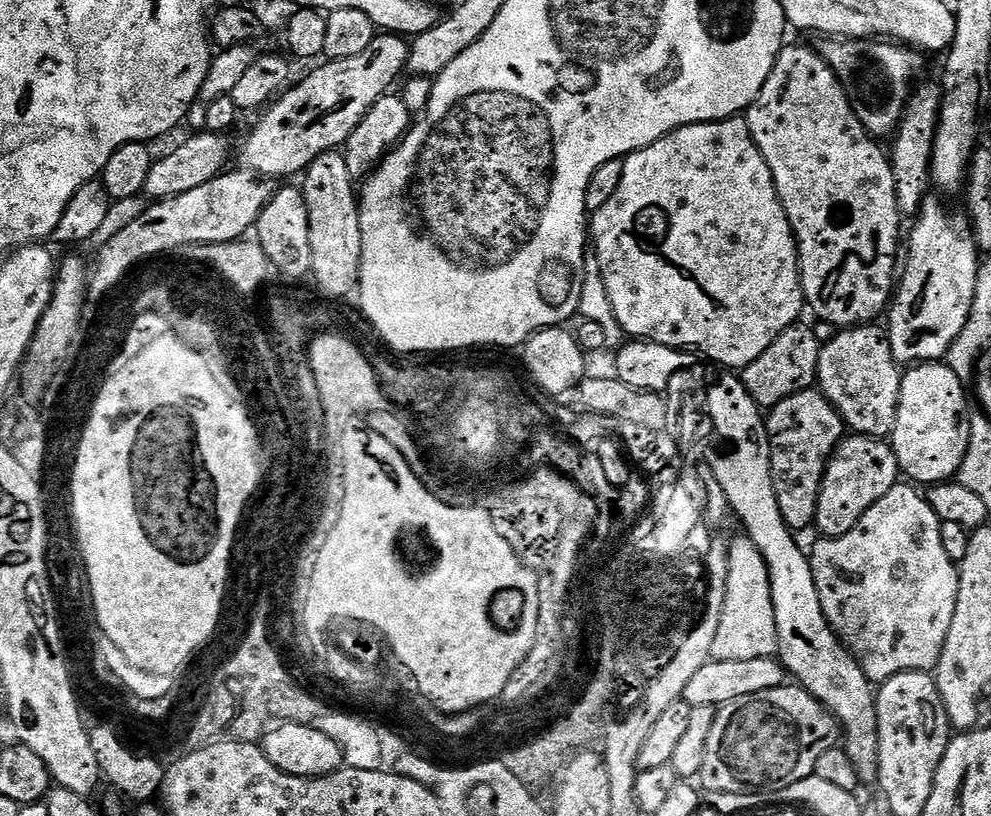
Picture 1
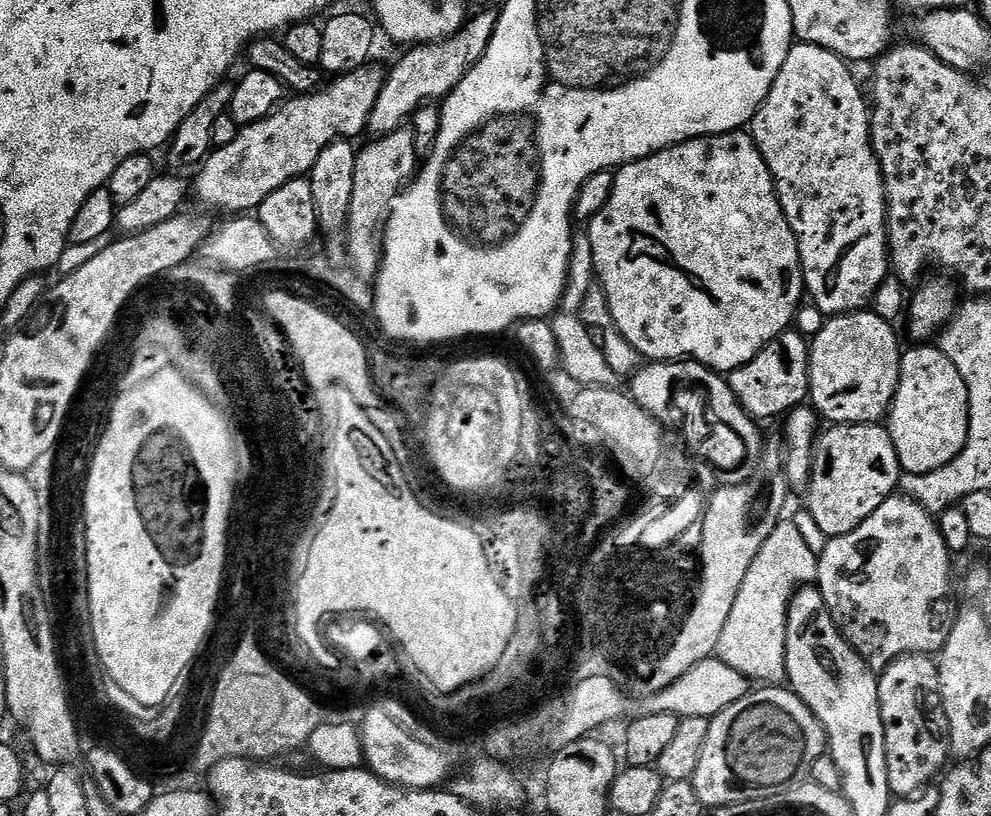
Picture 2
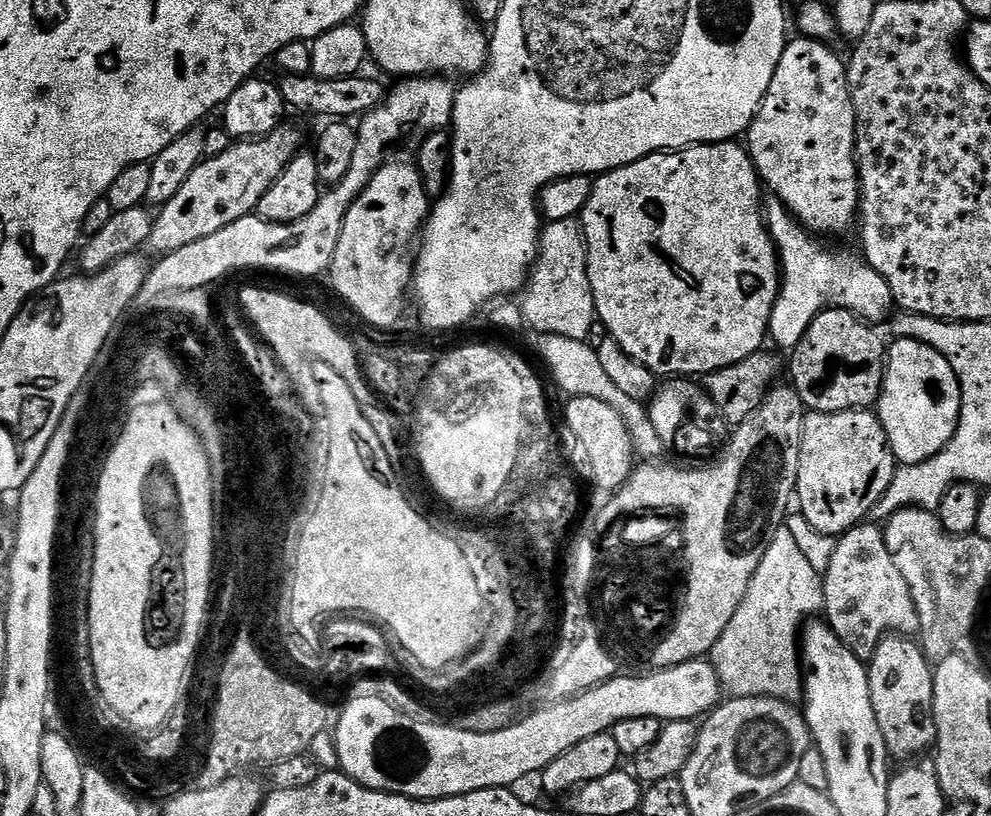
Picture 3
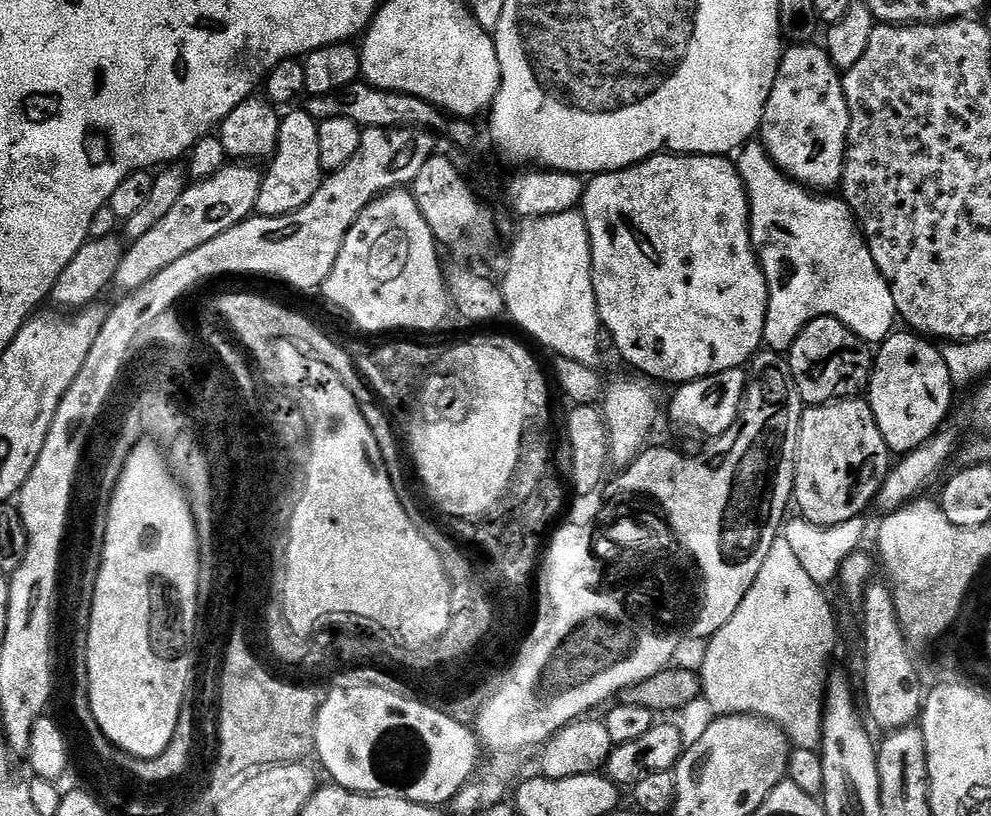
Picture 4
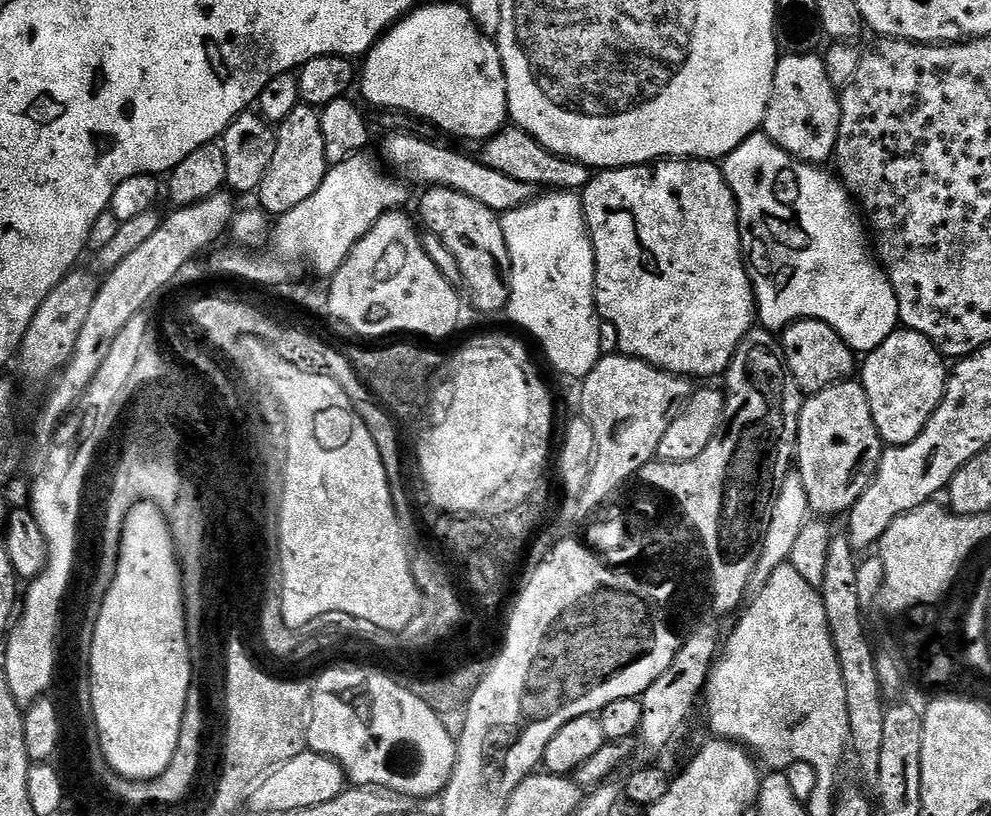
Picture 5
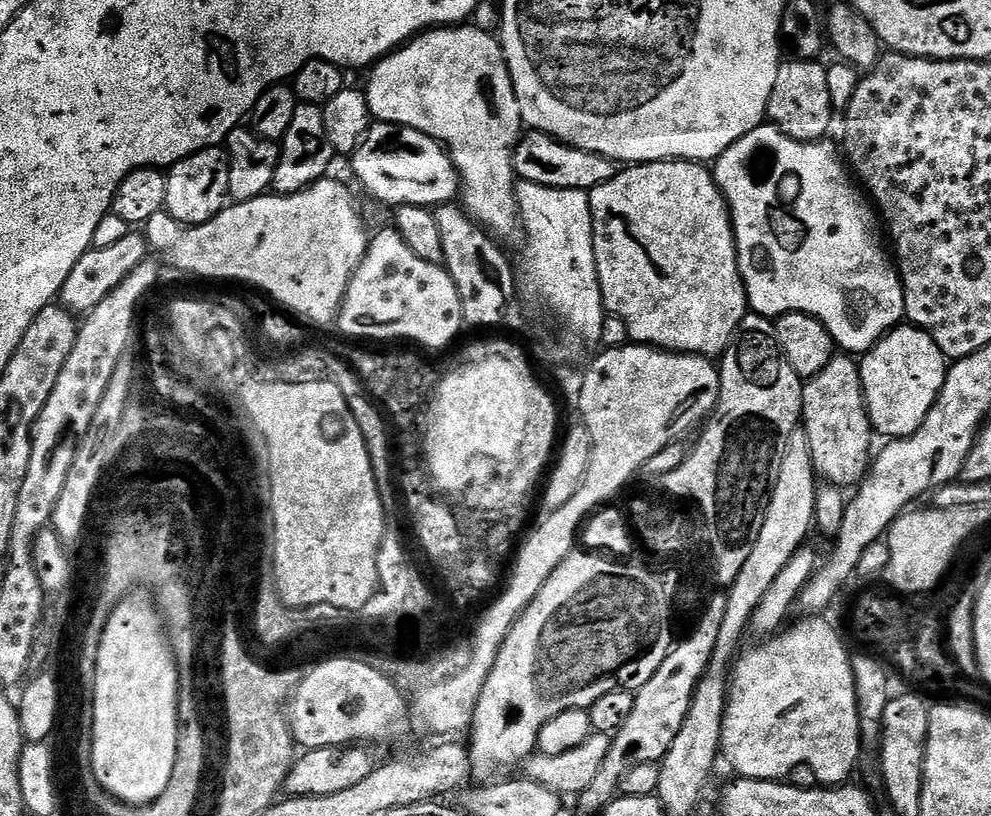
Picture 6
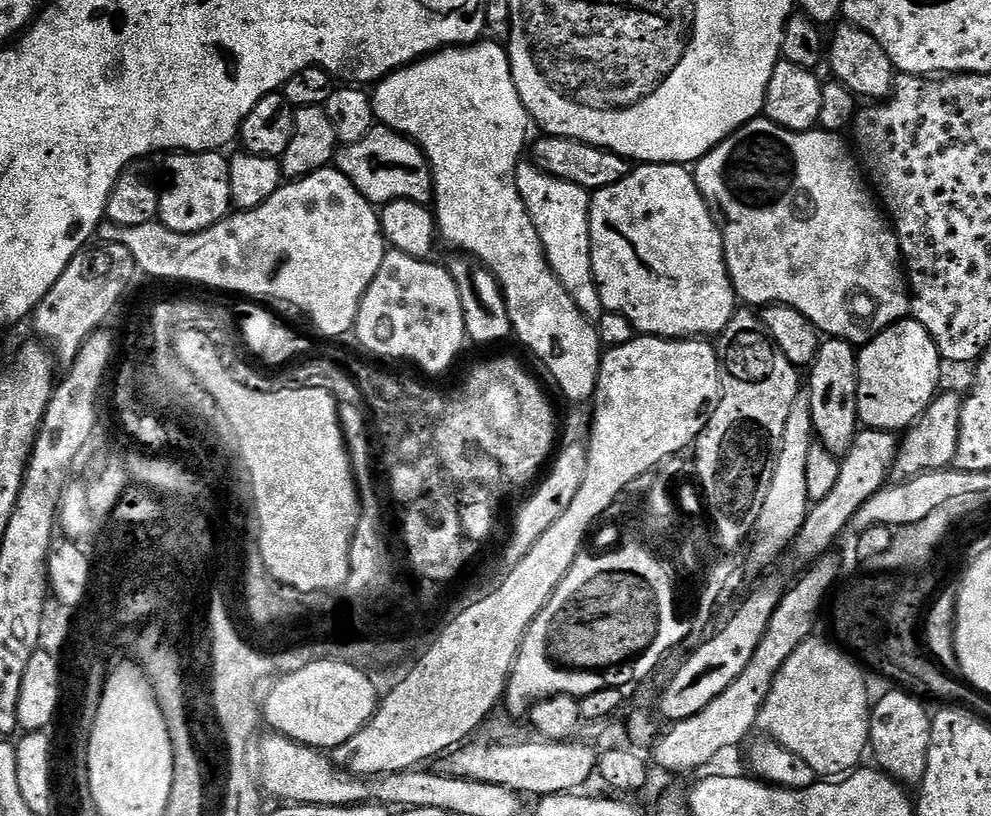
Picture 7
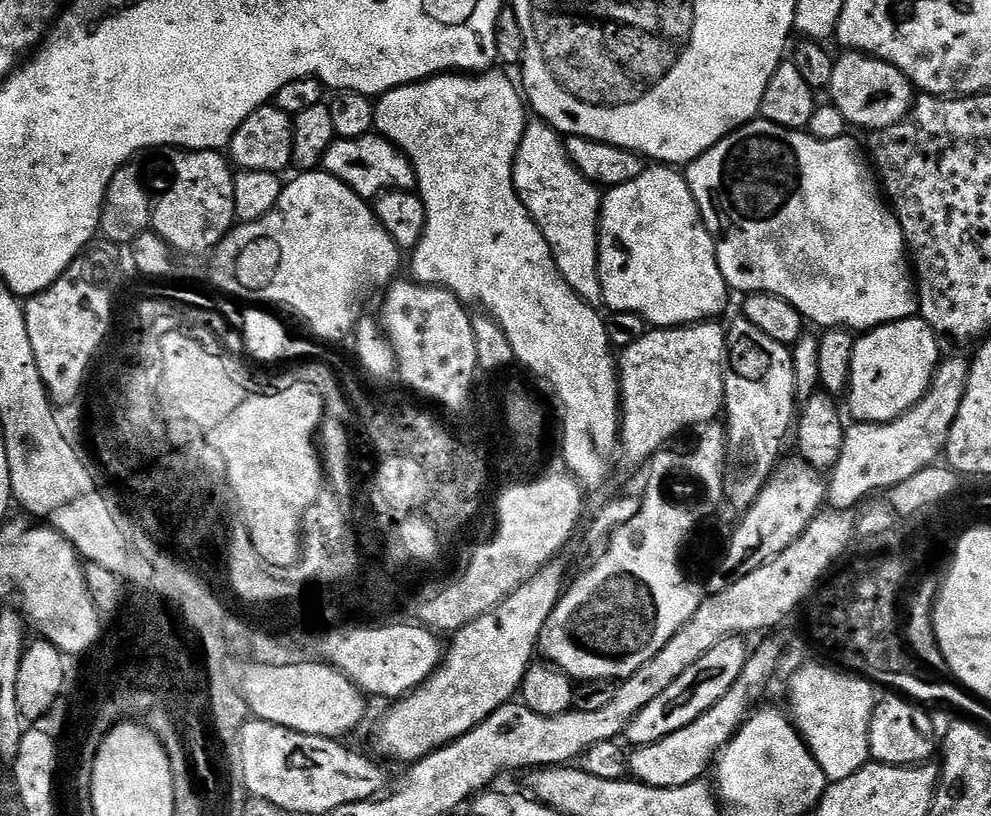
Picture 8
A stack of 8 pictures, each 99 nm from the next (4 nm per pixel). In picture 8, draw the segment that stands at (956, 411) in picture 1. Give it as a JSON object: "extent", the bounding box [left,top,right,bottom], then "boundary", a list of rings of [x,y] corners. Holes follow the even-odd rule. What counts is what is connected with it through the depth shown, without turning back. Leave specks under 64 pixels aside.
{"extent":[847,318,942,424],"boundary":[[[923,318],[899,320],[865,331],[856,341],[848,367],[847,415],[862,424],[885,424],[906,414],[928,393],[942,359],[939,343],[935,330]]]}

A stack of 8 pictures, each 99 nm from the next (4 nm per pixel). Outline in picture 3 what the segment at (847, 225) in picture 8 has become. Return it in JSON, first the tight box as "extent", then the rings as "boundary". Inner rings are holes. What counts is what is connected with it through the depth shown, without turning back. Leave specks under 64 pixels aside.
{"extent":[766,198,893,350],"boundary":[[[775,198],[767,201],[766,223],[780,254],[782,273],[780,297],[776,299],[768,323],[771,343],[785,350],[796,348],[798,342],[802,342],[802,334],[806,334],[810,322],[814,322],[816,315],[831,304],[845,308],[847,312],[855,312],[861,320],[869,322],[877,322],[893,311],[890,286],[886,286],[882,274],[874,271],[857,253],[857,257],[852,252],[832,253],[826,245],[816,241],[819,239],[809,233],[785,204]]]}

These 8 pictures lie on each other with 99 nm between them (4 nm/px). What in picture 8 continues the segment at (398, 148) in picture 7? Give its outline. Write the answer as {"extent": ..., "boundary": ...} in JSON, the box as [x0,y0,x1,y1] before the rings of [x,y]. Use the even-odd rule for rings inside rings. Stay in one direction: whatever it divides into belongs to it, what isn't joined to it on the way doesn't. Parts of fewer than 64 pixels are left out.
{"extent":[322,134,416,198],"boundary":[[[369,134],[349,140],[339,138],[333,140],[324,150],[322,168],[346,186],[350,186],[350,190],[365,198],[375,198],[383,191],[406,192],[416,188],[416,175],[412,163],[404,157],[404,153],[395,144],[391,144],[379,134]]]}

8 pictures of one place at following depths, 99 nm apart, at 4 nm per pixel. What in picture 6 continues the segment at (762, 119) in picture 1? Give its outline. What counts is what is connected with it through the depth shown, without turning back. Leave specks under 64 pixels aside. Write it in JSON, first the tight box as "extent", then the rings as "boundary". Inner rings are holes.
{"extent":[767,58,834,140],"boundary":[[[788,58],[778,70],[778,79],[770,94],[767,119],[795,140],[824,140],[832,124],[834,109],[830,102],[830,90],[826,86],[827,67],[815,59]]]}

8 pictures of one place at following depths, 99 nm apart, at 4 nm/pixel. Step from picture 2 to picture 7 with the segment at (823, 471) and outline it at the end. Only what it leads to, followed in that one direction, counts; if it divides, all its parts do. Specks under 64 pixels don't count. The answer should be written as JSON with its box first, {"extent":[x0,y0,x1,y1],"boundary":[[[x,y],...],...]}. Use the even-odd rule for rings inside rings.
{"extent":[806,338,858,458],"boundary":[[[828,338],[821,343],[816,361],[810,365],[806,382],[810,385],[810,410],[812,411],[812,431],[815,439],[823,444],[826,450],[833,452],[837,458],[856,440],[858,417],[856,414],[856,357],[857,349],[849,340]]]}

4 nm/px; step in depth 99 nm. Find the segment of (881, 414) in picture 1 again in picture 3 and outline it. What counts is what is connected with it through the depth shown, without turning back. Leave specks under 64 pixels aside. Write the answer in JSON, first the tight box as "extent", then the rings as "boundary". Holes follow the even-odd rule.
{"extent":[791,306,886,412],"boundary":[[[829,306],[819,312],[810,322],[806,334],[802,334],[802,342],[791,349],[792,380],[791,387],[802,398],[805,409],[813,412],[850,412],[868,410],[880,399],[880,391],[884,385],[884,365],[886,363],[886,340],[875,332],[873,325],[861,320],[855,312],[847,312],[845,308]]]}

